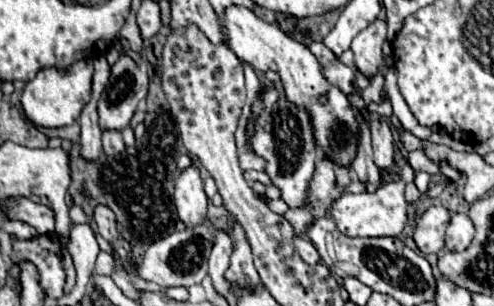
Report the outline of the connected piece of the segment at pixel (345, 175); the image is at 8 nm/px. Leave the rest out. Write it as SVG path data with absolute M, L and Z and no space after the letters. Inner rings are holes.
M321 157L315 165L315 175L307 189L307 203L295 209L285 211L285 219L293 225L297 235L307 235L309 227L325 217L325 211L331 211L333 201L345 195L345 189L351 183L351 169Z

